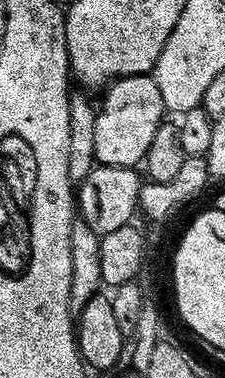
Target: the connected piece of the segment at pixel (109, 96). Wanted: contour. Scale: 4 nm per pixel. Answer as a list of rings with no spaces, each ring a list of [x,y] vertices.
[[[153,75],[145,76],[121,76],[113,81],[101,93],[102,104],[96,108],[96,154],[95,161],[98,164],[108,166],[124,166],[133,168],[141,165],[148,154],[148,146],[152,146],[152,138],[156,135],[156,130],[164,122],[164,109],[160,98],[160,86],[156,86]]]

